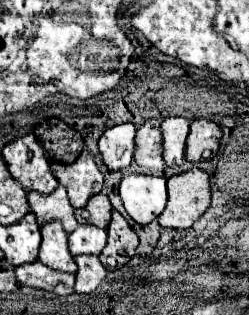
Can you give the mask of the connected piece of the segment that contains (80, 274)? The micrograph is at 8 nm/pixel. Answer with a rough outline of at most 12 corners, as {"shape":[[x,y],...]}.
{"shape":[[96,254],[74,256],[74,292],[88,294],[106,278],[108,270]]}

